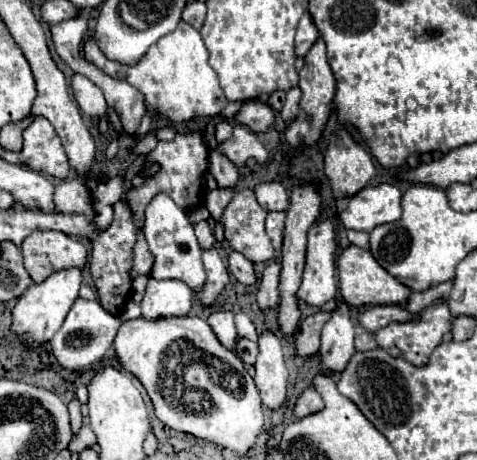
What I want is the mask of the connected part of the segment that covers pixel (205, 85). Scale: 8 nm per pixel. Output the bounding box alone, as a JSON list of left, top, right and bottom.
[84,22,228,122]

